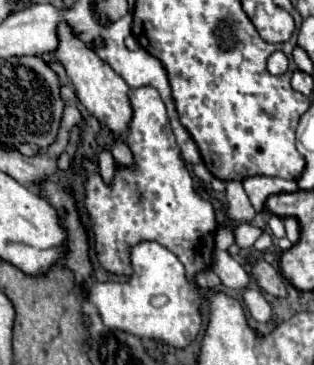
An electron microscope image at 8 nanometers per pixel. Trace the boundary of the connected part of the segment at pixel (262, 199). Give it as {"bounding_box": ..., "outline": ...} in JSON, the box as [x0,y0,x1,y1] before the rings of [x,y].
{"bounding_box":[244,176,298,212],"outline":[[[252,176],[244,180],[246,194],[252,202],[252,206],[260,212],[272,194],[280,192],[296,192],[298,184],[296,180],[284,180],[284,178],[268,178],[268,176]]]}

